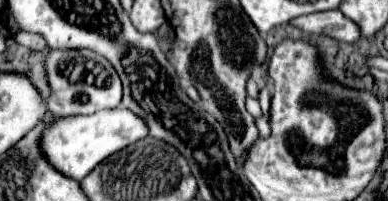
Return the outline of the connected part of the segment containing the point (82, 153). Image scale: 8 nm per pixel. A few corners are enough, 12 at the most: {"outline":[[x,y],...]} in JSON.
{"outline":[[127,108],[43,116],[39,148],[71,180],[147,136]]}

